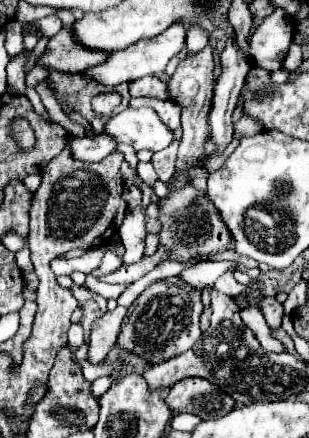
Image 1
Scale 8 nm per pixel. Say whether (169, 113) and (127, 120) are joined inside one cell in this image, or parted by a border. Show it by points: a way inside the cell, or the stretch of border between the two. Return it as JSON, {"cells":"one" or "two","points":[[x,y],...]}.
{"cells":"two","points":[[129,108],[140,109],[140,107],[149,107],[160,116],[160,119],[162,119],[162,121],[170,129],[174,130]]}

